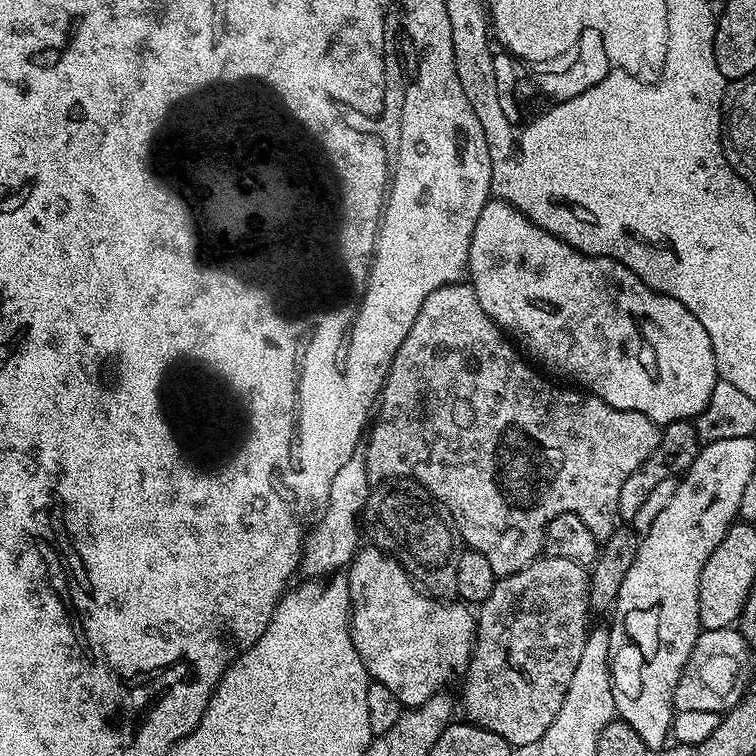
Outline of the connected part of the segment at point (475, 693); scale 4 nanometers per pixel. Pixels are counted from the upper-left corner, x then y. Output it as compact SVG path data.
M545 555L524 569L497 579L490 598L479 605L472 659L462 673L467 723L489 728L495 736L506 738L514 746L539 745L542 734L550 730L550 722L562 710L562 698L570 690L570 678L578 666L582 646L586 646L590 631L588 573L589 569L570 562L570 558Z

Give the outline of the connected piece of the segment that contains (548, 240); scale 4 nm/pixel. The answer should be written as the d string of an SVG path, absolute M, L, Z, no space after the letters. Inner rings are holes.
M492 198L486 206L482 206L482 214L478 214L478 222L475 223L474 234L470 238L468 264L476 264L476 268L492 268L492 272L500 268L500 312L520 312L520 316L528 316L528 328L532 328L532 320L544 320L544 316L552 316L552 320L544 320L544 324L552 324L552 328L544 328L544 324L540 324L540 356L535 361L548 372L557 372L558 375L565 376L568 379L565 381L575 382L583 391L618 410L634 410L638 414L646 414L646 418L650 418L658 426L675 420L692 420L699 417L710 402L711 392L718 379L714 350L710 346L710 334L706 334L702 322L698 322L698 318L694 318L694 314L686 310L682 302L664 296L660 292L653 292L650 286L646 286L646 282L642 282L642 278L638 278L638 274L631 272L622 262L612 259L611 256L582 254L570 247L565 240L560 240L554 234L542 230L534 222L527 220L518 209L506 201ZM544 332L548 332L548 340L552 340L552 352L548 352L548 356L556 356L556 360L548 360L546 363L544 363Z

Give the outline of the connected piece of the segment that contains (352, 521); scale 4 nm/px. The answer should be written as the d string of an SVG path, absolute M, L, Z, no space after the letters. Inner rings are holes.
M354 455L346 466L342 466L342 470L338 470L338 474L334 474L328 501L318 516L320 521L309 530L308 541L303 541L299 571L308 575L305 577L327 578L351 564L362 544L362 517L369 491L370 481L364 457Z

